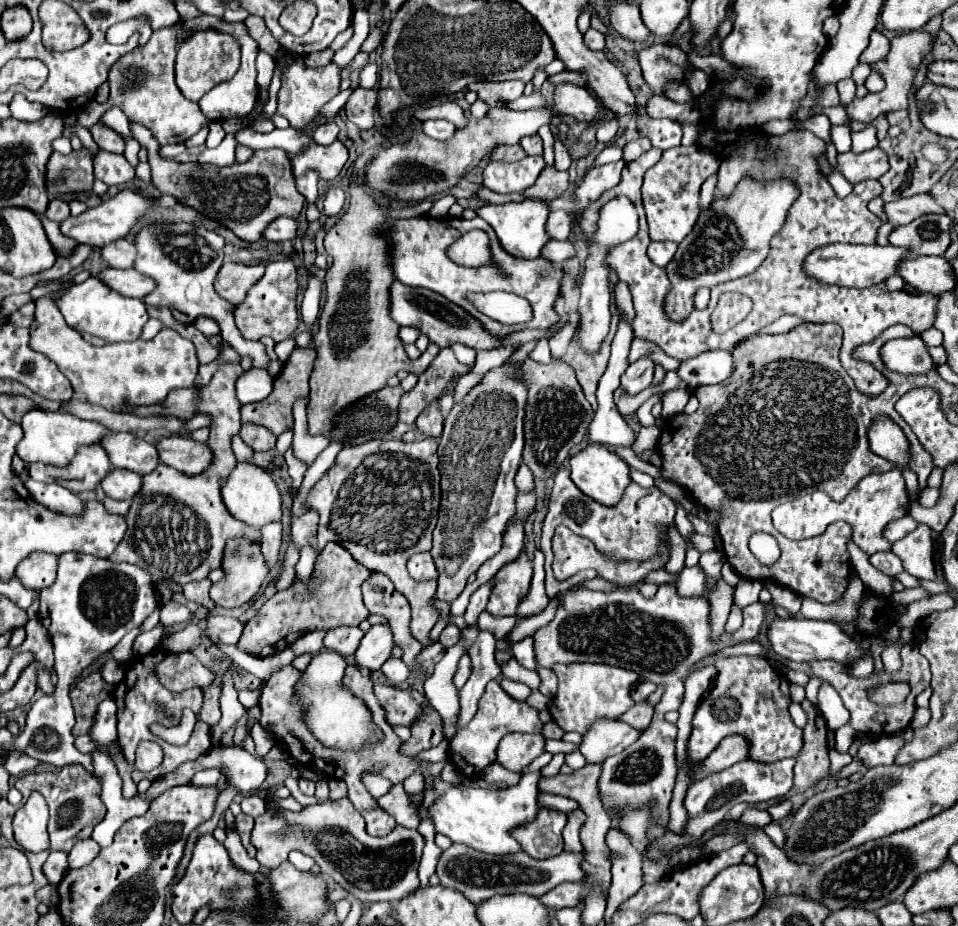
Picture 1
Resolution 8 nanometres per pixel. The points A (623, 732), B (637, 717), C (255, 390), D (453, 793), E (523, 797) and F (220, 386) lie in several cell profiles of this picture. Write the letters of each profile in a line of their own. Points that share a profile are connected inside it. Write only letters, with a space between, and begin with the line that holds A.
A
B
C
D E
F

